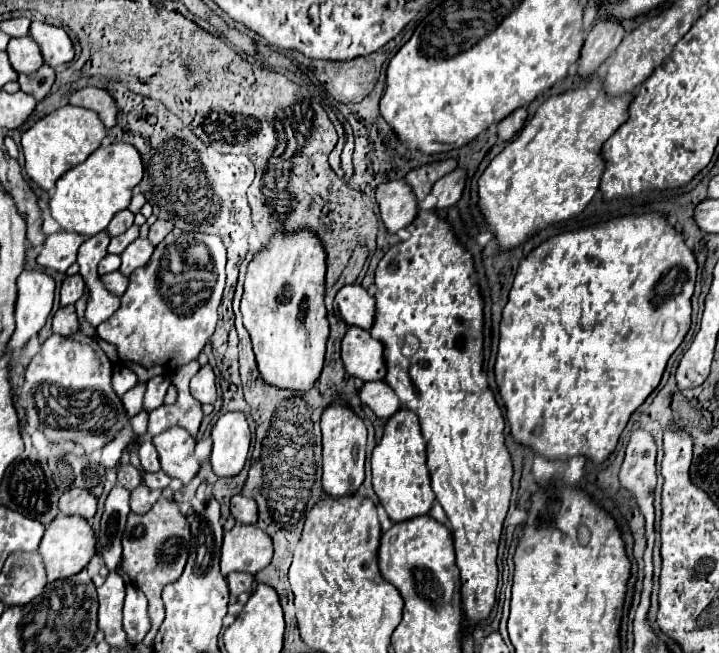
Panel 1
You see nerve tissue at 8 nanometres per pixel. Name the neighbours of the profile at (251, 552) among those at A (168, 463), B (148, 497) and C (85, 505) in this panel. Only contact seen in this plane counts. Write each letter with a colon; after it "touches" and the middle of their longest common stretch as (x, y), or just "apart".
A: apart
B: apart
C: apart

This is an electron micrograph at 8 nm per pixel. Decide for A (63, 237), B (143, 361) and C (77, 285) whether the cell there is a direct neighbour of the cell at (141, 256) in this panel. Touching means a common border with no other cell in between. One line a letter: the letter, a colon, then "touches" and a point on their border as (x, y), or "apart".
A: apart
B: touches (143, 265)
C: apart

